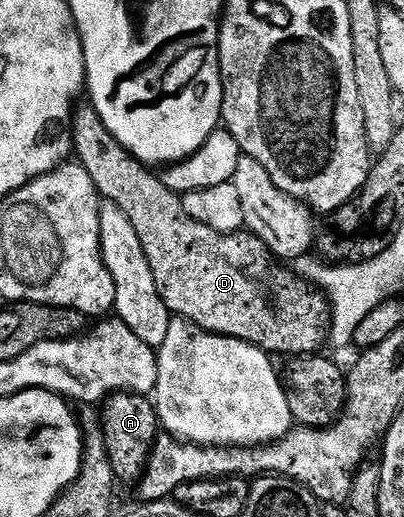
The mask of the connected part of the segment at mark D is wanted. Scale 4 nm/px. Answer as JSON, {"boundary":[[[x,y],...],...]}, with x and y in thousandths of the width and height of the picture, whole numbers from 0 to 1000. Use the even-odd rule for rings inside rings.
{"boundary":[[[200,201],[186,213],[173,236],[173,255],[186,309],[208,325],[213,338],[233,346],[238,371],[265,395],[290,397],[307,410],[307,420],[322,424],[322,439],[342,447],[351,485],[361,489],[371,524],[381,524],[391,571],[401,571],[418,605],[507,636],[512,644],[537,644],[552,652],[577,652],[636,667],[666,687],[772,687],[790,677],[782,673],[800,660],[814,658],[817,590],[804,569],[765,555],[750,542],[730,544],[703,520],[673,520],[678,499],[649,462],[616,447],[542,451],[470,424],[446,391],[448,375],[421,369],[421,362],[406,358],[403,340],[386,337],[384,342],[376,337],[384,333],[369,321],[317,298],[282,269],[282,261],[262,253],[225,201]],[[653,528],[663,528],[673,590],[653,576]]]}

